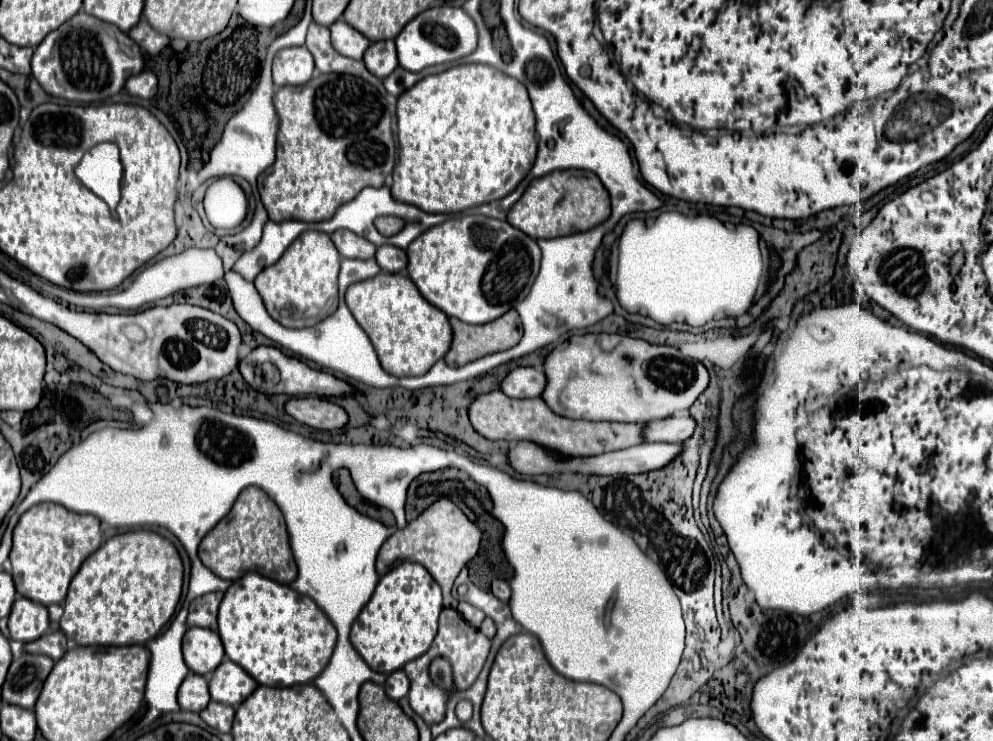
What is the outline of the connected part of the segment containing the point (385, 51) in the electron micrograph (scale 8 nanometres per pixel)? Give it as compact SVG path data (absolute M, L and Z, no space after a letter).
M394 41L370 43L370 47L364 53L364 63L372 75L376 75L380 79L388 77L398 67Z

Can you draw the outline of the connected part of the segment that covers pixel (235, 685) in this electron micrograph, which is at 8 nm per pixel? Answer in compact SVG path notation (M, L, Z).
M224 659L210 677L212 699L232 707L240 705L256 687L258 683L248 673L244 673L240 665L232 663L230 659Z

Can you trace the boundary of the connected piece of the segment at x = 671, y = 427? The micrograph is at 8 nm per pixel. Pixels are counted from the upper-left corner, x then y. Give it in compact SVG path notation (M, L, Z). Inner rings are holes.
M672 415L662 421L648 423L644 437L646 441L664 441L664 443L684 443L694 433L696 421L692 415Z

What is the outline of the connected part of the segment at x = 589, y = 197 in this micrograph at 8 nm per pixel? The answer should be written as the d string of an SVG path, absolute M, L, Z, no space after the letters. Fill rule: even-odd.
M568 169L568 171L554 171L554 173L548 173L548 175L540 177L540 179L534 179L528 185L526 193L520 197L520 201L510 209L508 223L518 227L520 231L530 235L532 239L546 239L546 237L554 239L554 237L564 237L564 235L588 231L594 225L598 225L600 221L606 221L608 215L610 215L610 195L602 187L602 181L590 171Z

